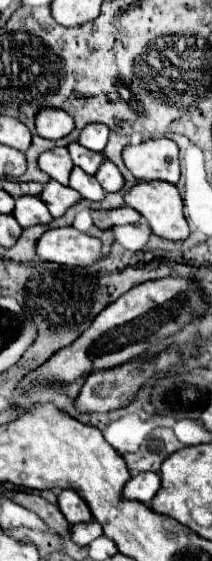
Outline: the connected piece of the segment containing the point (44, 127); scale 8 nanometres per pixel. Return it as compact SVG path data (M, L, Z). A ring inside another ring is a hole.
M43 109L35 117L35 129L39 137L57 141L75 129L75 121L61 109Z

